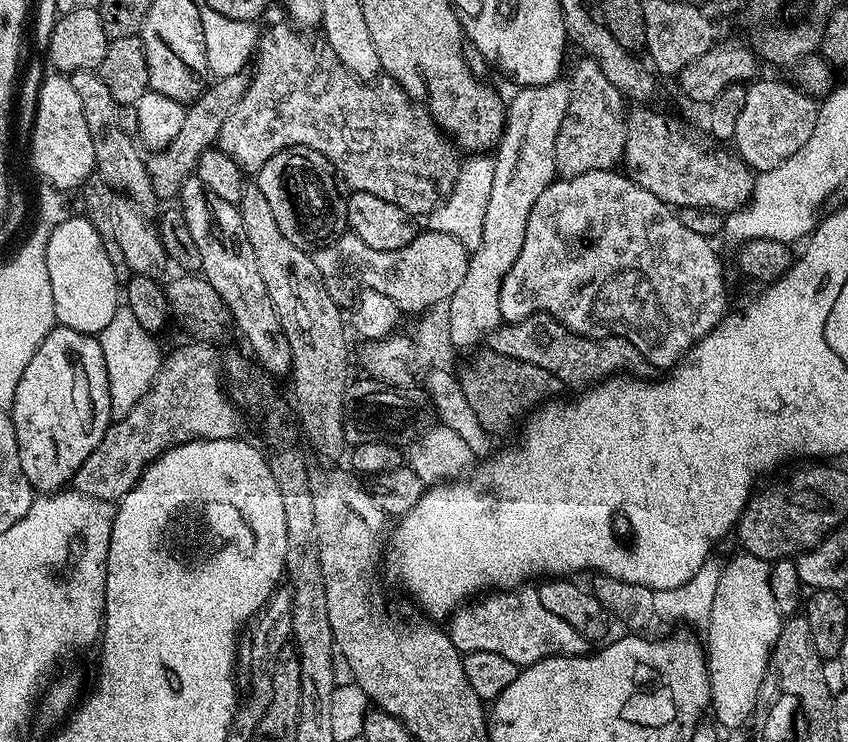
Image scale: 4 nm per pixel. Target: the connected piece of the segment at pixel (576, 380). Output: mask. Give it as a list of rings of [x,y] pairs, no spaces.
[[[537,314],[519,320],[517,324],[501,323],[499,328],[489,334],[486,341],[491,351],[518,358],[522,362],[530,362],[542,370],[550,370],[561,385],[568,384],[575,390],[584,390],[589,386],[609,379],[617,374],[636,374],[642,365],[640,351],[626,338],[621,336],[606,336],[600,339],[587,336],[577,336],[569,332],[559,320],[553,320],[551,316]]]

